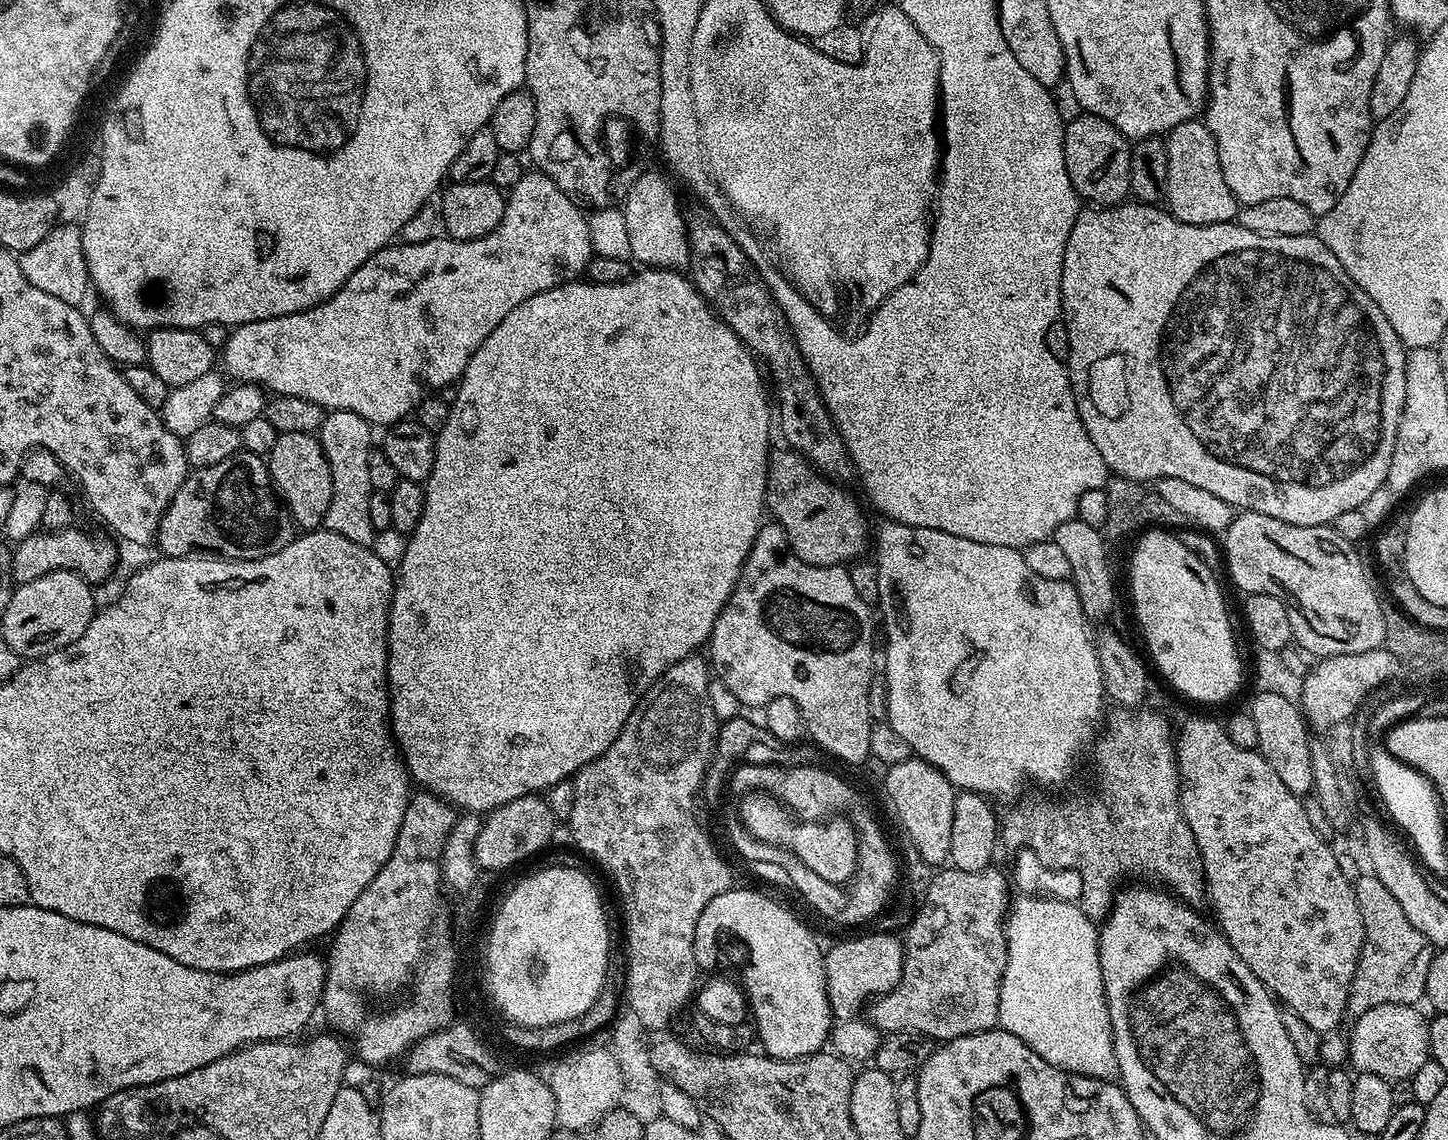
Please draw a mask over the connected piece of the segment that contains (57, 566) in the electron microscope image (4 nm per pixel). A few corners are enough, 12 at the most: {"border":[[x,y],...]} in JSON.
{"border":[[69,526],[12,552],[13,581],[66,570],[93,586],[116,568],[117,541]]}

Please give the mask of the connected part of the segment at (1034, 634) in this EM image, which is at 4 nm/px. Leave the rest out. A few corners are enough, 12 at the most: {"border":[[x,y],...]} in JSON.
{"border":[[875,529],[886,723],[961,792],[1060,784],[1106,695],[1071,579]]}

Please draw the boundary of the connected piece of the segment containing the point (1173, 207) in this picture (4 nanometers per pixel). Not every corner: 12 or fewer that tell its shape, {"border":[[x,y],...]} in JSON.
{"border":[[1203,119],[1167,133],[1166,208],[1187,224],[1238,205]]}

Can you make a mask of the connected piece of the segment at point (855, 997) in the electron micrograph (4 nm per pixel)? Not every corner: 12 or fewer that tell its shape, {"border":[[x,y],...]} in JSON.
{"border":[[872,932],[824,952],[833,1021],[894,988],[899,935]]}

